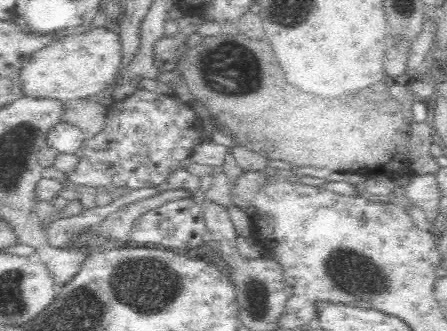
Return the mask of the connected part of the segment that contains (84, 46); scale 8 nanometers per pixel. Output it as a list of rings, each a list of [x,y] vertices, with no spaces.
[[[104,25],[99,28],[63,33],[66,37],[53,39],[45,48],[35,51],[21,69],[23,95],[28,97],[50,97],[64,101],[82,100],[88,95],[102,91],[122,69],[123,42]]]

